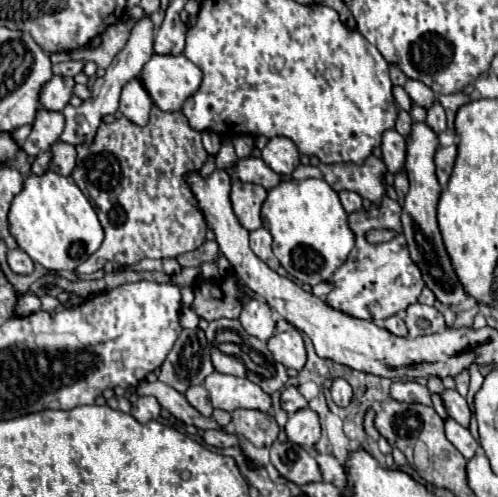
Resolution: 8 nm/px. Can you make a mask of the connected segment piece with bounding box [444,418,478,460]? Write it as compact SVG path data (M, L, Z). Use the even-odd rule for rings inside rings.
M446 418L444 420L444 432L446 432L446 438L458 448L458 452L468 460L474 456L476 448L478 448L478 442L474 440L474 436L470 434L468 428L460 426L456 420L452 418Z

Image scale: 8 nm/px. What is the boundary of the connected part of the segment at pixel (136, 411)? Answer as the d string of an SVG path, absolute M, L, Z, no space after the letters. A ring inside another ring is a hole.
M140 396L134 406L132 406L132 416L138 420L138 422L150 422L150 420L156 420L160 416L160 404L154 396Z

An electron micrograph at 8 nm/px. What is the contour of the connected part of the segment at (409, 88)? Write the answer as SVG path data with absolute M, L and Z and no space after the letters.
M408 78L406 84L404 84L404 90L408 92L408 96L410 96L418 106L424 106L424 108L428 108L428 106L432 104L432 100L434 100L434 92L432 92L426 84L420 84L418 80Z

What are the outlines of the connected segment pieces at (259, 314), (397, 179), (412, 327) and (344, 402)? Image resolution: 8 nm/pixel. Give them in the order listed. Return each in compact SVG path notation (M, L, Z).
M252 298L248 300L248 304L244 304L244 312L240 312L240 322L250 336L264 342L274 334L276 326L270 306L258 298Z
M396 172L394 174L394 188L396 188L396 194L398 194L398 200L402 200L408 192L408 178L406 178L406 172Z
M410 304L406 308L406 326L408 326L408 332L412 338L416 338L420 332L438 332L438 330L444 330L446 324L444 324L444 316L432 308L432 306L426 306L426 304Z
M342 378L332 380L330 392L332 392L332 400L334 400L336 406L342 406L342 408L344 408L344 406L348 406L350 400L352 400L352 388L350 388L350 384L348 384L346 380L342 380Z

